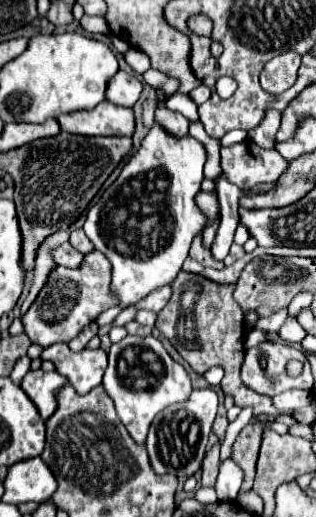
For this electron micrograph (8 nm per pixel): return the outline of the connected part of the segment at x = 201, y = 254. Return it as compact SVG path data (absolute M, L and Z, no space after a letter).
M196 235L194 243L192 243L192 249L190 249L190 255L192 255L194 259L198 259L204 267L214 267L214 269L222 269L222 267L224 267L222 261L216 261L216 259L210 255L210 249L204 245L202 235Z

